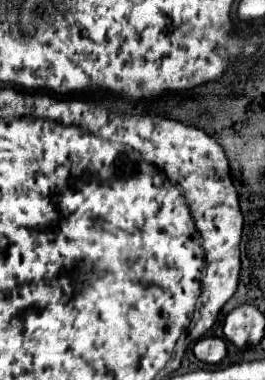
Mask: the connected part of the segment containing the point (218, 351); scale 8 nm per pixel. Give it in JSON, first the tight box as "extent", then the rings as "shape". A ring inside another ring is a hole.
{"extent":[193,338,227,364],"shape":[[[201,338],[193,346],[193,354],[205,364],[219,364],[227,356],[227,344],[221,338]]]}

